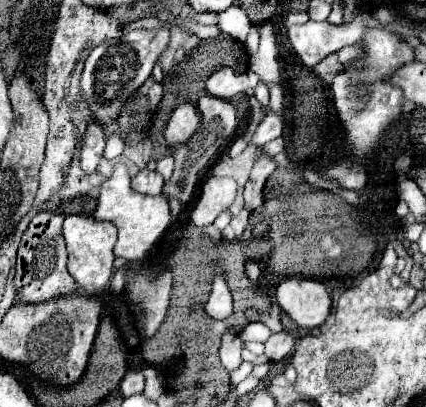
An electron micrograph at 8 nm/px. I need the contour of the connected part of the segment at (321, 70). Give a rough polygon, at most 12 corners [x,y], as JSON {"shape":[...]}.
{"shape":[[335,53],[314,67],[314,73],[331,83],[345,71]]}

